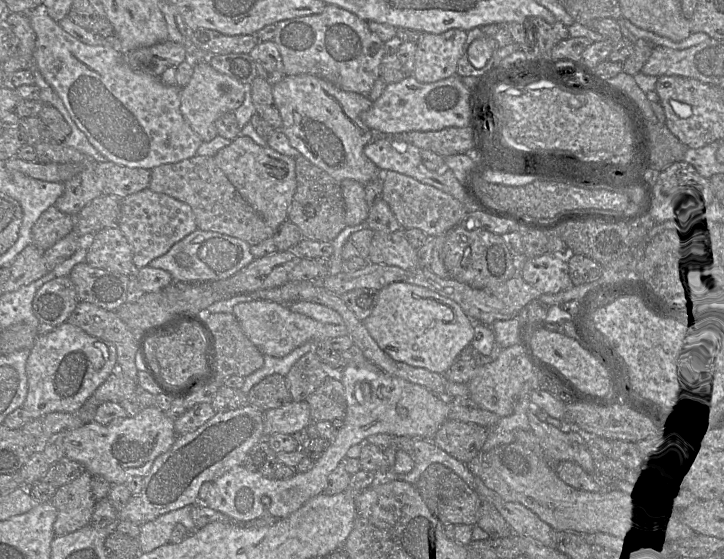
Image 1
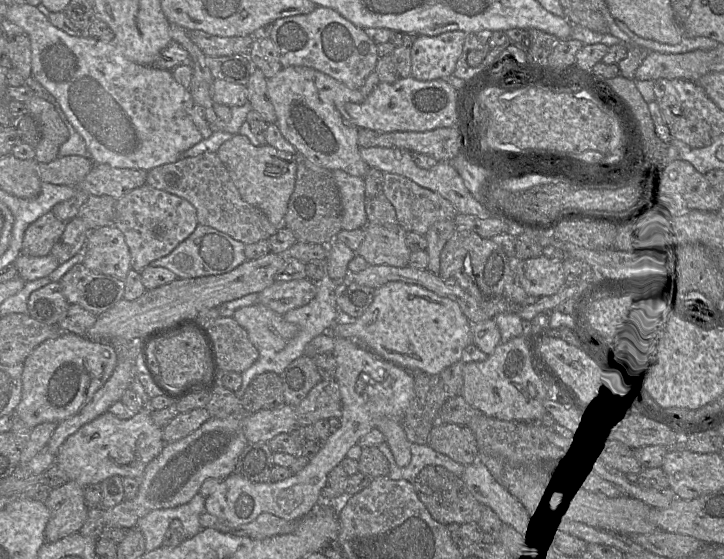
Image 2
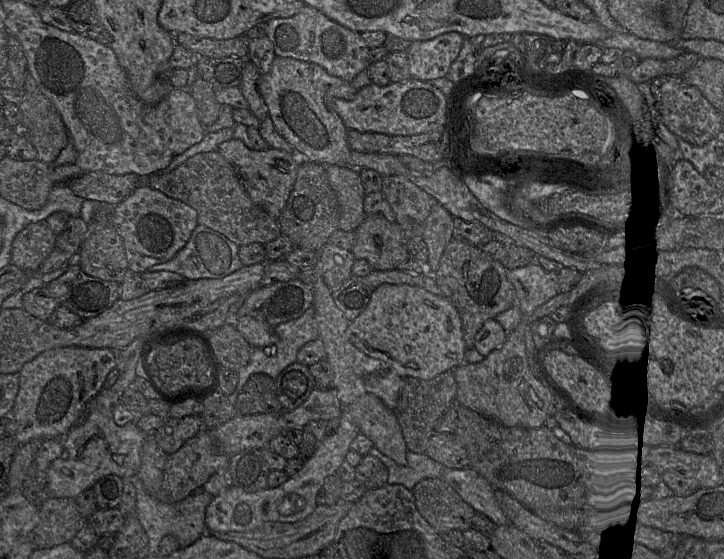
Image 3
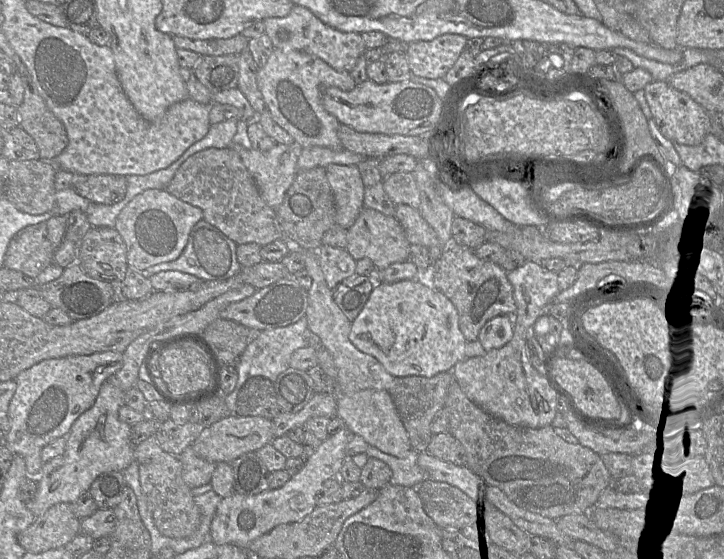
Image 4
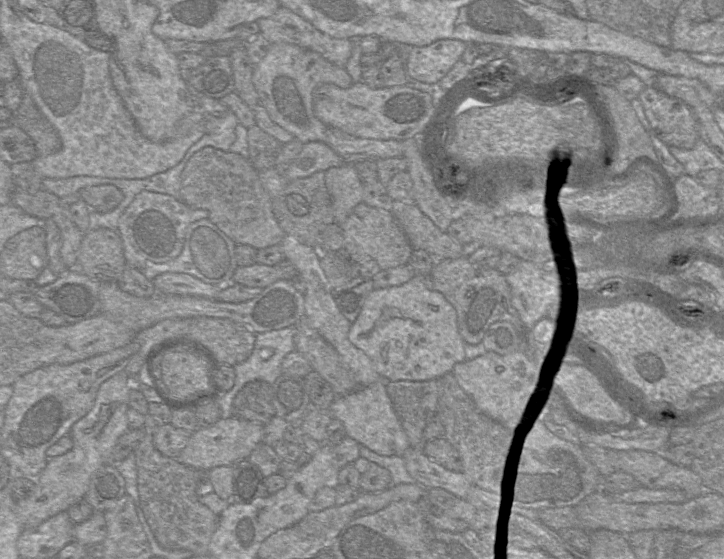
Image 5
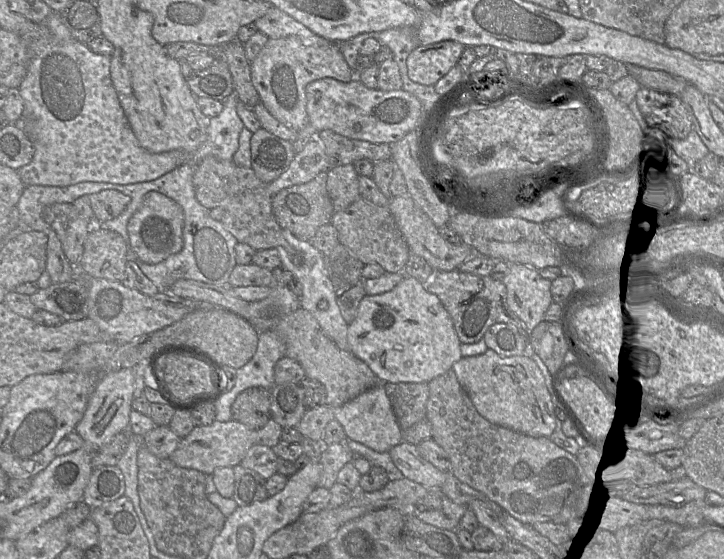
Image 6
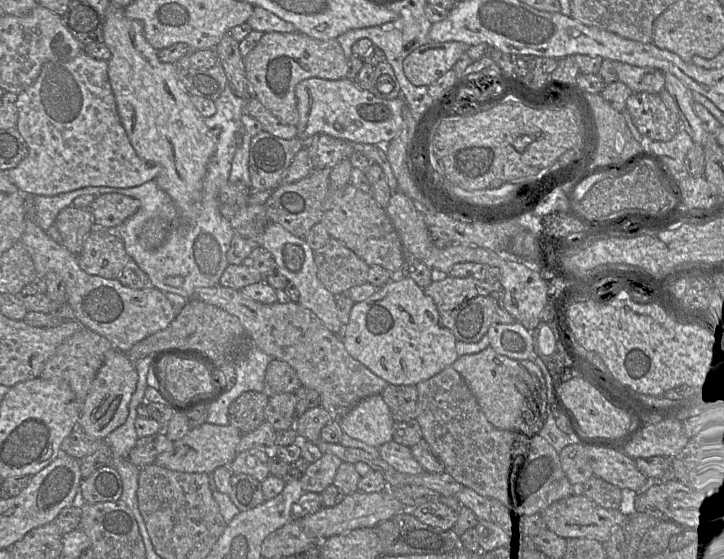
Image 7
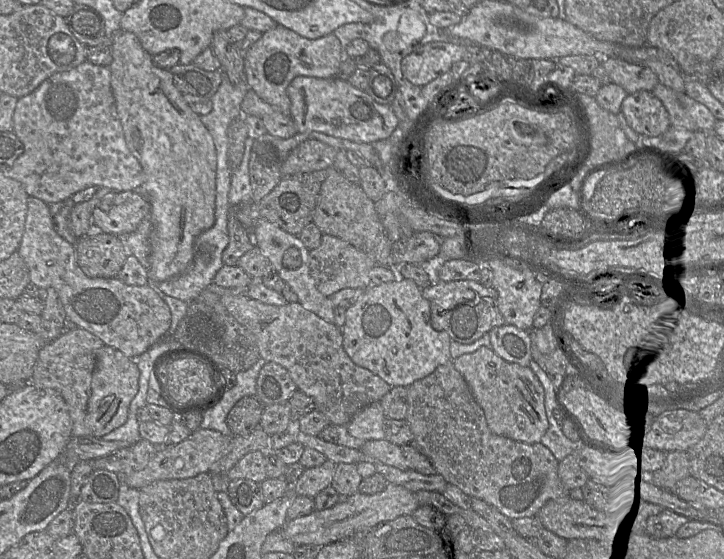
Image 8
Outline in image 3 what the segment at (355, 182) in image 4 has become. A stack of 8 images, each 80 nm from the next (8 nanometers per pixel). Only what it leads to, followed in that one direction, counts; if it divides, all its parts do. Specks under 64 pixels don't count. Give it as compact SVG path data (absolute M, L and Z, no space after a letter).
M324 165L340 206L339 229L355 231L364 221L364 197L366 195L357 168Z

